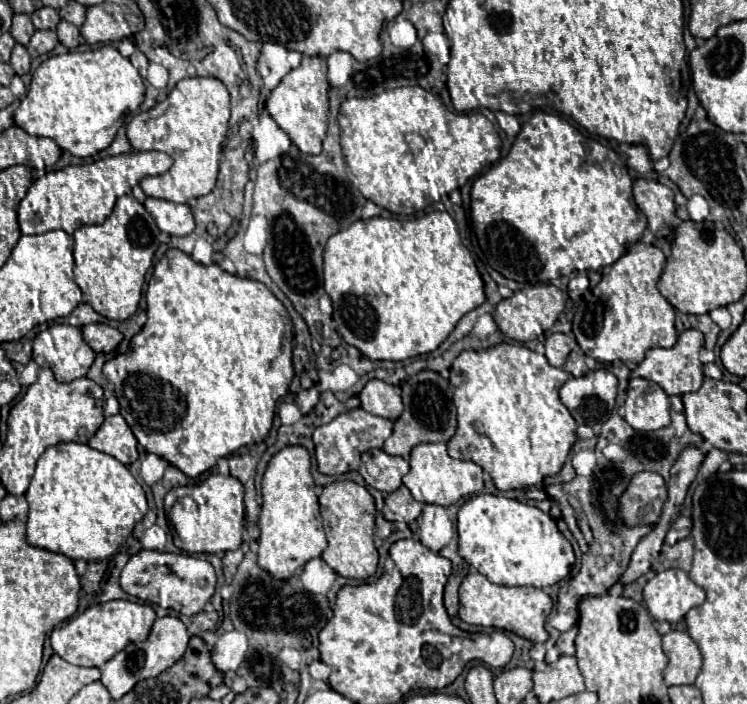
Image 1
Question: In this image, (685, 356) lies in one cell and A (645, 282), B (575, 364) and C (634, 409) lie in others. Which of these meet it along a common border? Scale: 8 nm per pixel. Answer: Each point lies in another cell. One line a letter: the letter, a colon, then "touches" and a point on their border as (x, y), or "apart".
A: touches (659, 347)
B: apart
C: touches (653, 382)

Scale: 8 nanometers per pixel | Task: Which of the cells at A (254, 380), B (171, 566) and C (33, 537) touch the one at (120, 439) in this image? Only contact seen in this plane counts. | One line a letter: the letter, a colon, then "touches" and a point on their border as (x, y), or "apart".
A: touches (130, 429)
B: apart
C: touches (107, 454)

